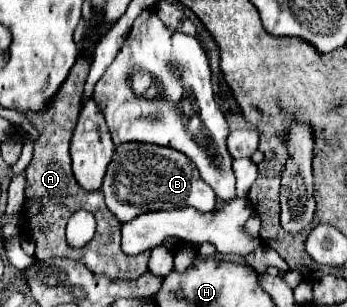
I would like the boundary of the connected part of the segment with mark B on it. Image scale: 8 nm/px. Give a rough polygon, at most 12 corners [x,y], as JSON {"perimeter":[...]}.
{"perimeter":[[149,143],[115,149],[101,191],[121,221],[213,211],[193,161]]}

